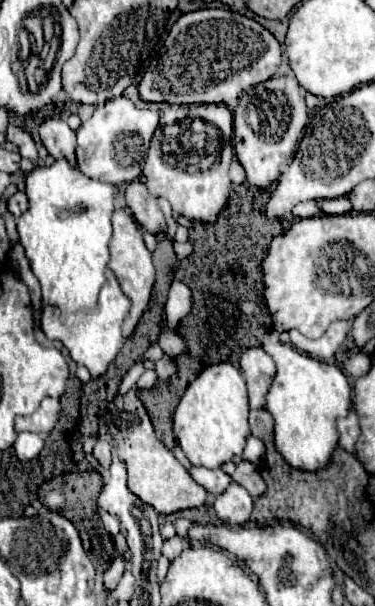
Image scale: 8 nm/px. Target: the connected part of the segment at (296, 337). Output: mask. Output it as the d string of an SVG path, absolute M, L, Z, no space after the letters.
M335 320L327 328L327 332L321 338L317 338L317 340L309 340L301 332L297 332L297 330L289 330L289 336L291 336L291 342L295 344L295 348L311 354L317 360L333 364L335 362L335 352L345 342L349 330L351 330L351 322Z

